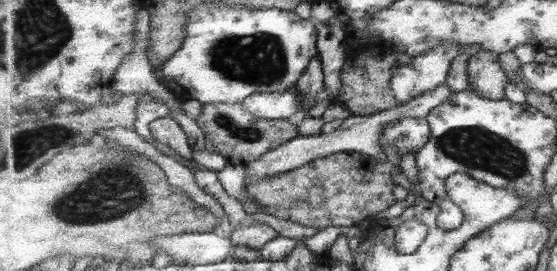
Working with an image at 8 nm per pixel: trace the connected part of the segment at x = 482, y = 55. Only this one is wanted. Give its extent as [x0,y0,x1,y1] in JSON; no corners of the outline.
[468,49,510,101]

